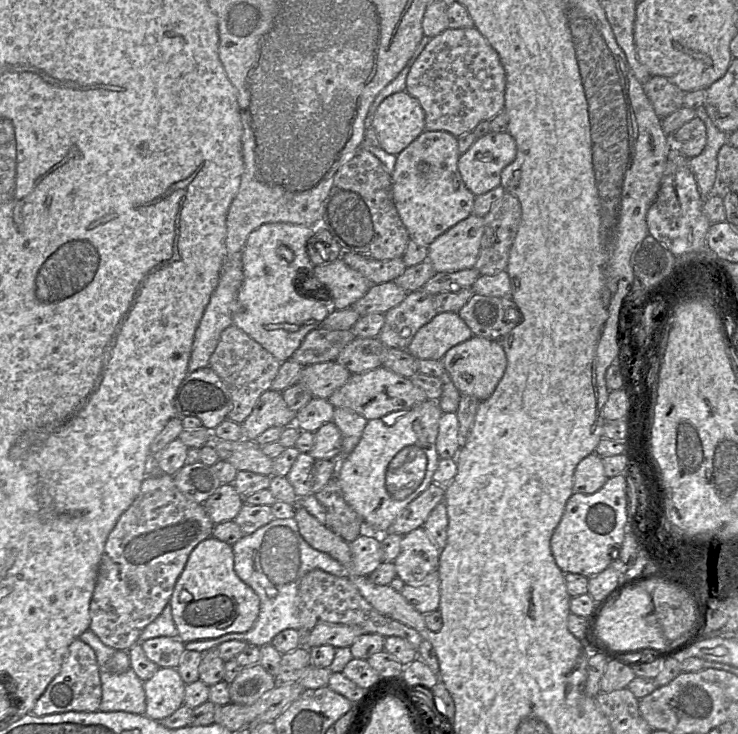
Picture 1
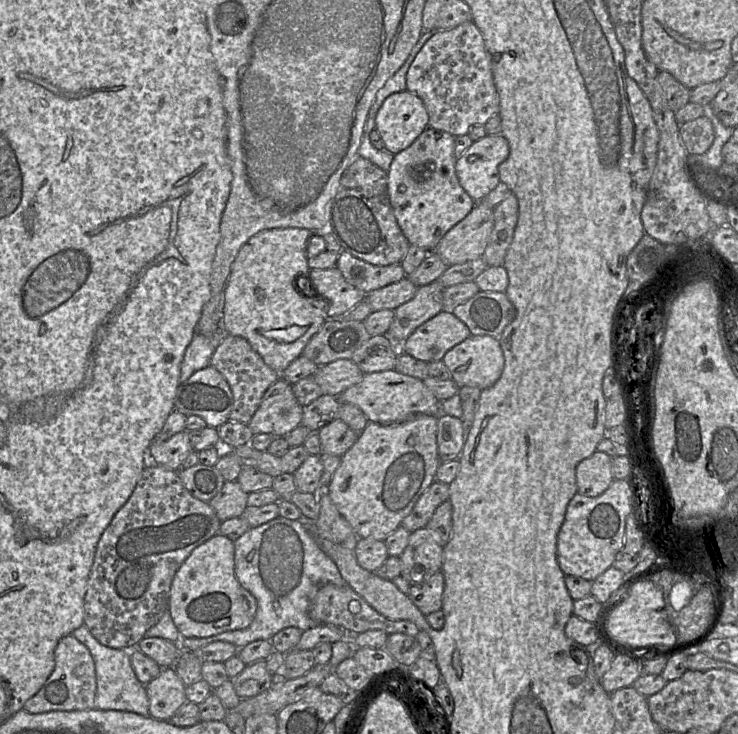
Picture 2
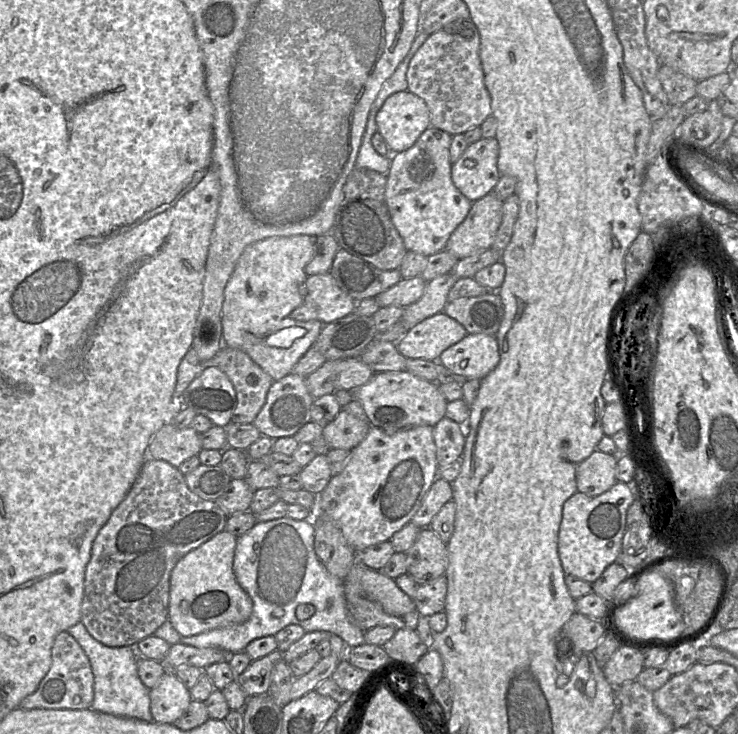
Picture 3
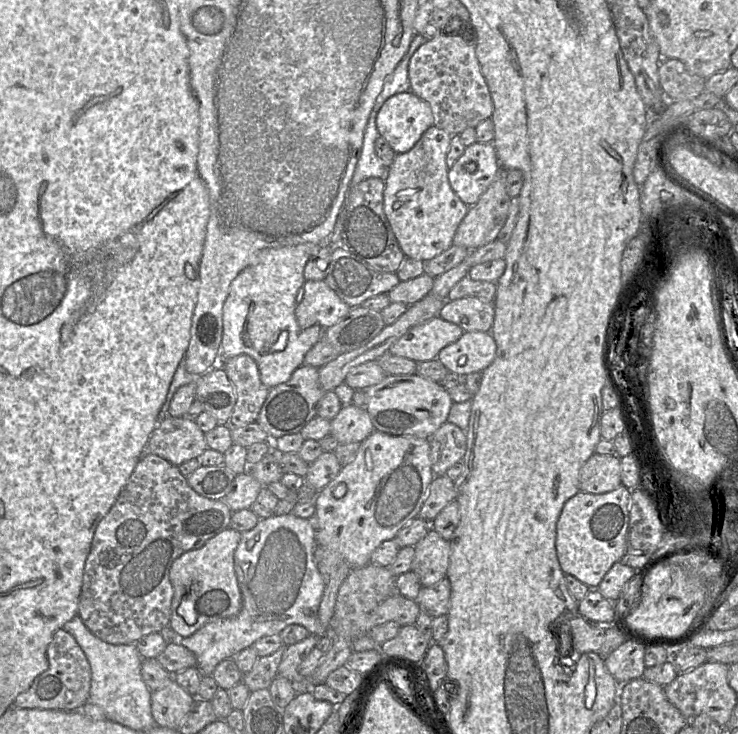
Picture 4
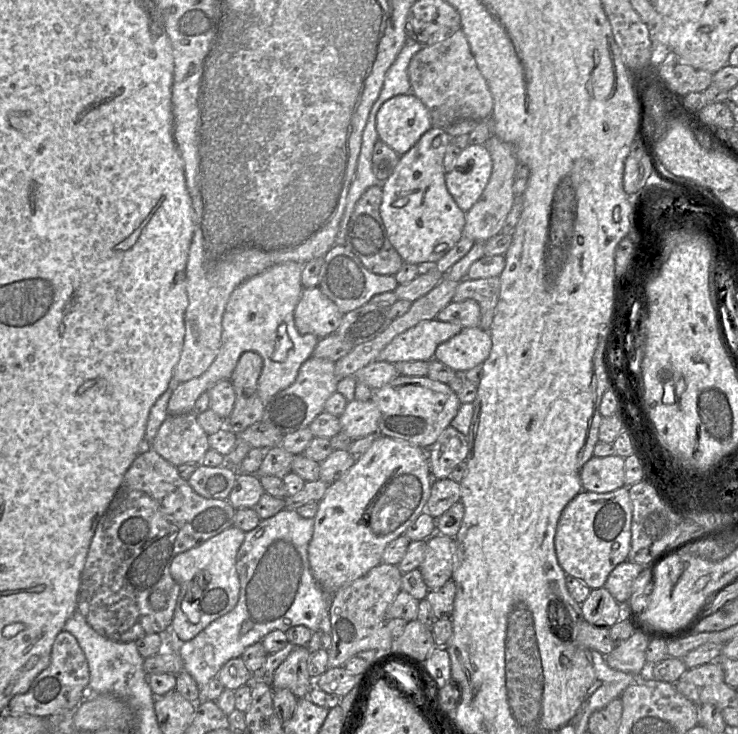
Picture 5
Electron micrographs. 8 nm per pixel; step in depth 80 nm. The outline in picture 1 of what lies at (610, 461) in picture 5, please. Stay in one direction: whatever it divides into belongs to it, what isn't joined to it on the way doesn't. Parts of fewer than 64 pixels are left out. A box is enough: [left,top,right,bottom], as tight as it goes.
[573,452,606,493]

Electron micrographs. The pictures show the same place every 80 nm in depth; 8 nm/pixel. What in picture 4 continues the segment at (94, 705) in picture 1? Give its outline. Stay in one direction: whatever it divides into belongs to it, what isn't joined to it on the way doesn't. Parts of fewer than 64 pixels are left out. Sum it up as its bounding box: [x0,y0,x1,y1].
[12,629,91,711]

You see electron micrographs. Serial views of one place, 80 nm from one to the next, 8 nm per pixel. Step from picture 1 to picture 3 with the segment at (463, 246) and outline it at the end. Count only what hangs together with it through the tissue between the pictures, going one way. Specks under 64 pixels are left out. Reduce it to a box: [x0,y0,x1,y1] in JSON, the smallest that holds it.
[445,192,503,259]

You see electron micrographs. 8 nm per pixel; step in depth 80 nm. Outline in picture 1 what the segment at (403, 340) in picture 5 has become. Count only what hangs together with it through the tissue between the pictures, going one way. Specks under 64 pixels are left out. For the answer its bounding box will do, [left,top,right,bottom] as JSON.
[407,312,472,360]

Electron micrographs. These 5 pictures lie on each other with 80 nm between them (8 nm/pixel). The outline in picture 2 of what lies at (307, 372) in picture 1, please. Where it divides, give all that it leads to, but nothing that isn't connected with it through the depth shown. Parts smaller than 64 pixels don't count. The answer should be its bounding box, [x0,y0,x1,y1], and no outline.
[313,359,364,397]

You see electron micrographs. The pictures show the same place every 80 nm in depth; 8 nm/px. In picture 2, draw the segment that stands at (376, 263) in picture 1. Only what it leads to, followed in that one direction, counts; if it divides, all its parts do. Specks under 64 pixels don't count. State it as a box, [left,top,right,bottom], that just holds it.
[336,250,406,294]

